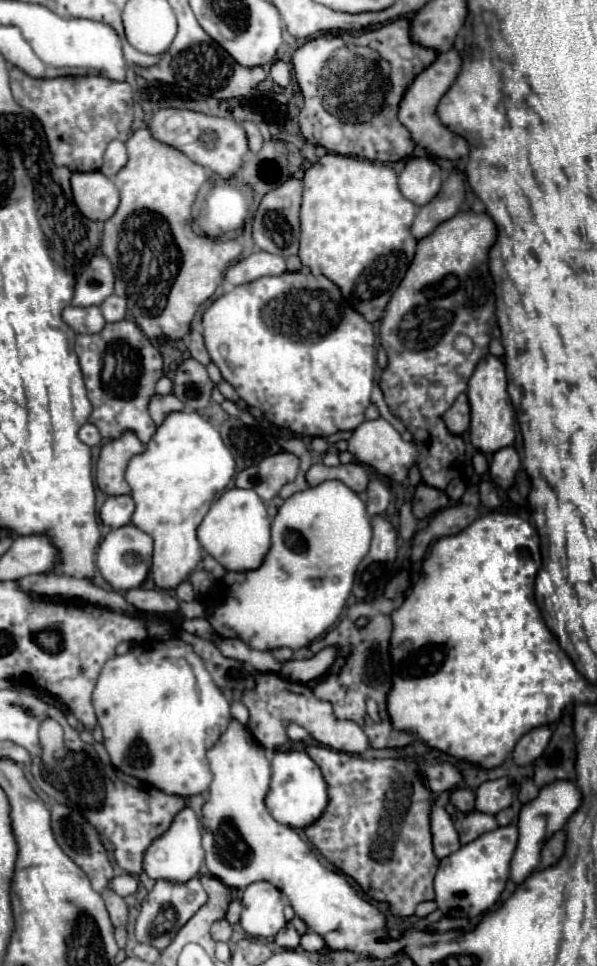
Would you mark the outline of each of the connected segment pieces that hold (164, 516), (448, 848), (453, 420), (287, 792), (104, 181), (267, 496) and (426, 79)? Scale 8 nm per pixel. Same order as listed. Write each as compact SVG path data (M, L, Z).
M168 413L144 453L130 459L126 481L132 487L136 511L132 523L154 537L152 577L158 587L174 589L202 561L196 527L234 477L236 463L226 449L218 429L200 413Z
M434 805L434 813L430 815L432 823L432 837L434 837L434 853L438 859L448 857L450 853L458 851L460 845L460 837L458 837L458 829L456 829L456 821L452 819L452 815L444 809Z
M462 393L458 397L458 401L446 411L444 421L446 421L448 429L456 435L462 435L464 431L468 431L468 427L470 427L470 403L468 403L466 393Z
M278 749L272 759L272 779L266 795L266 807L270 815L282 825L302 829L314 823L322 815L326 805L328 805L326 781L322 779L320 767L310 759L310 755L298 749L288 749L288 751Z
M100 171L72 175L74 203L92 221L106 221L118 209L118 189Z
M278 453L262 459L258 465L246 467L236 477L236 487L254 489L262 501L274 499L286 483L298 475L300 459L292 453Z
M450 49L442 55L436 57L436 61L426 67L414 81L412 85L408 87L408 91L404 93L402 101L400 101L400 111L398 111L398 121L410 131L414 143L422 149L426 149L432 157L436 159L460 159L464 155L468 155L468 145L462 137L456 137L454 133L450 133L436 117L436 105L440 101L440 97L448 91L448 87L452 85L452 81L456 79L458 71L460 71L460 55Z

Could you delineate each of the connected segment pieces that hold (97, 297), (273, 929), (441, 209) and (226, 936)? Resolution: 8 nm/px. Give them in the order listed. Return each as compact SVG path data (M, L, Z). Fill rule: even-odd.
M96 255L82 269L76 287L74 287L74 307L92 307L102 305L106 297L114 293L114 271L104 255Z
M266 881L248 885L242 893L240 925L250 937L276 937L276 933L286 925L282 893Z
M452 173L444 183L438 195L418 209L418 215L412 225L412 235L416 241L430 235L442 221L454 217L464 201L464 181L460 173Z
M226 919L216 921L212 925L212 937L214 937L214 941L226 941L228 943L232 937L232 925Z

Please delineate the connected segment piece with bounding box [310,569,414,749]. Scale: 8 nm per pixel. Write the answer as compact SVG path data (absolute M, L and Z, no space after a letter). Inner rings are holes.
M400 569L386 585L382 595L378 595L372 601L356 601L348 607L346 617L324 637L310 645L312 653L318 653L326 647L336 647L338 655L334 665L330 667L330 673L326 671L318 685L312 689L316 697L330 697L334 701L334 713L338 717L350 717L352 721L358 721L362 729L366 729L366 735L370 739L370 745L376 749L382 747L404 747L412 743L414 733L410 731L398 731L392 727L392 721L386 711L386 699L392 689L392 675L394 675L394 663L390 657L390 637L392 637L392 611L398 609L408 595L412 587L412 575L408 569ZM360 617L366 617L368 623L364 627L358 627L356 621ZM334 675L334 677L328 677ZM366 699L378 701L382 723L372 723L366 711Z

